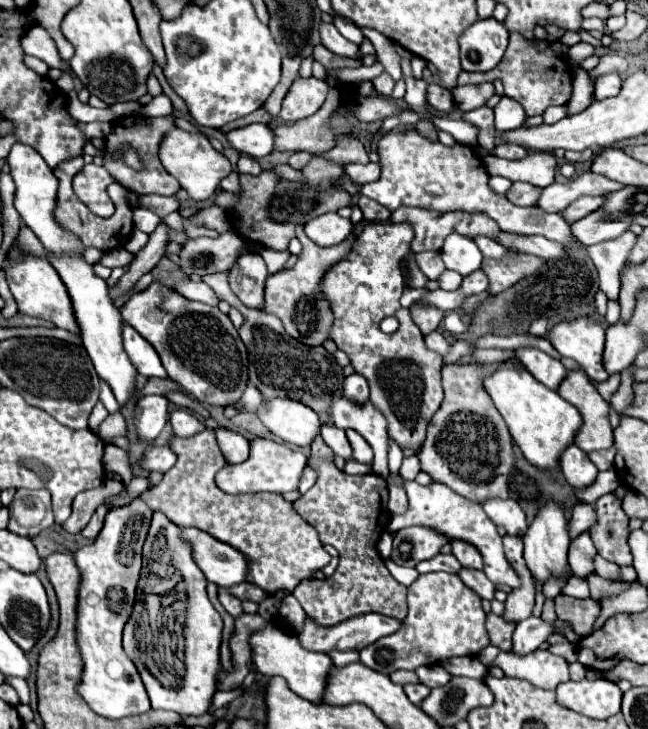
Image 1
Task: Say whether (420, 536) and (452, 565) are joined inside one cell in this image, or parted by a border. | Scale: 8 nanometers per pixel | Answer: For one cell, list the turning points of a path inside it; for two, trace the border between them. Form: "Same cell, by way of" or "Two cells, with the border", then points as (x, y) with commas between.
Two cells, with the border (416, 568), (416, 565), (419, 565), (422, 561), (432, 559), (432, 557), (435, 557), (436, 555), (438, 555), (438, 553), (441, 552)

